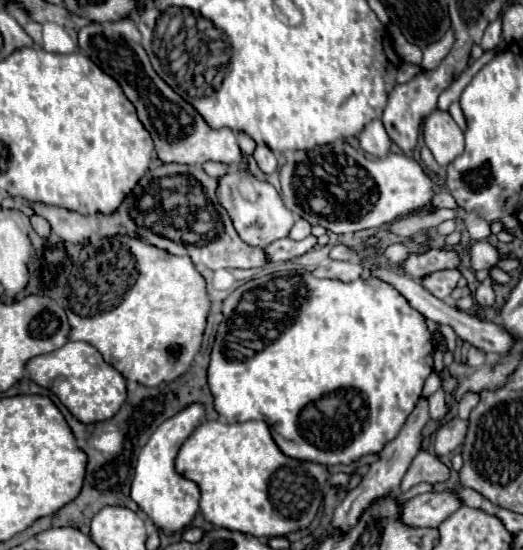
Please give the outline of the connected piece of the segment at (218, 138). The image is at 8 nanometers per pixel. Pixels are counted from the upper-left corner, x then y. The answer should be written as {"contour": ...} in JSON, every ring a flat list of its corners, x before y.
{"contour":[[90,23,78,31,78,45,84,55,88,55,104,73,114,77,124,89,126,97,134,103,138,111,138,119,144,123,148,133,154,139,156,153,164,163,186,163,186,165,202,165,206,161,226,163,230,167,246,165,246,155,252,155,256,143,246,133,236,133,228,127,212,129,192,105,188,105,178,93,174,93,152,69,148,55,142,45,134,39,126,37,116,29,116,23]]}

